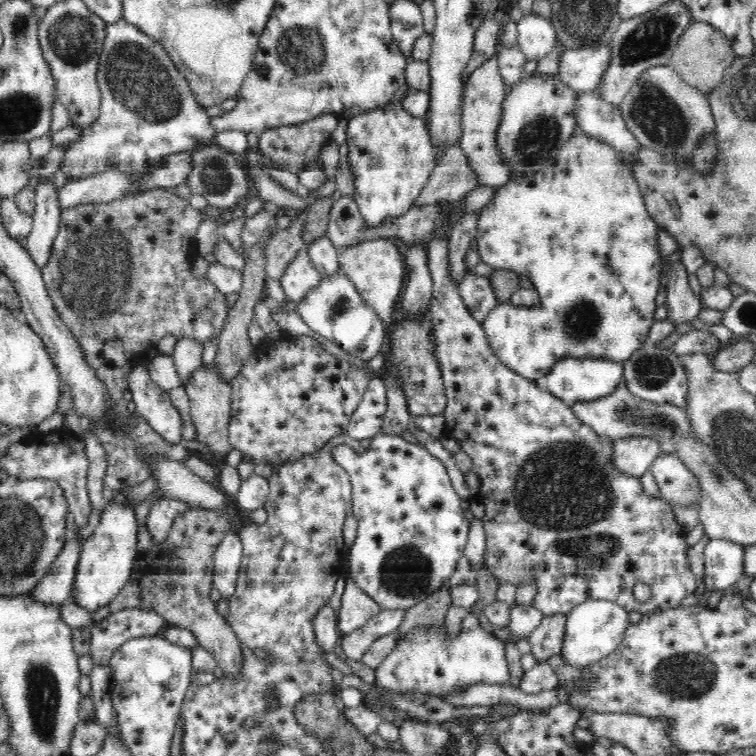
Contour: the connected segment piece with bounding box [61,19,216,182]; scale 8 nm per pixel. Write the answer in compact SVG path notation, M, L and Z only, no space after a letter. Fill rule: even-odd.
M123 19L107 24L97 81L101 106L96 120L84 127L72 123L80 128L81 137L69 144L61 164L67 182L100 175L108 168L121 168L142 178L168 156L202 150L216 136L206 109L193 99L188 81L171 56Z

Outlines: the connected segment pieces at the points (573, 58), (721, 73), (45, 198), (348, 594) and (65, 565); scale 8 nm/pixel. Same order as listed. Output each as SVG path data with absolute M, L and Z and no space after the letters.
M610 45L592 48L582 46L578 50L567 48L560 54L558 76L564 84L578 94L594 93L599 90L600 76L610 64Z
M694 21L675 47L672 65L688 86L696 88L701 95L710 96L726 78L728 67L735 62L736 56L730 41L721 31L715 30L710 24Z
M36 180L34 196L36 208L33 214L33 227L23 241L25 249L36 266L42 271L51 259L52 247L59 237L59 222L62 210L59 207L58 190L52 180Z
M352 578L346 579L345 583L341 606L336 613L337 625L344 634L350 634L362 628L370 618L381 611L381 608L354 583Z
M68 537L60 554L52 563L49 574L30 592L37 601L47 605L60 605L70 599L84 540L84 537Z

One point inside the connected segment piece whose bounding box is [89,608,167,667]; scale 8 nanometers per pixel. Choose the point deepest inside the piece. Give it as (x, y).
(107, 636)

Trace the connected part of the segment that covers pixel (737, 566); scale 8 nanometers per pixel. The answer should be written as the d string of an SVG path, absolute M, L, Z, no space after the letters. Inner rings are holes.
M709 538L704 548L703 558L705 559L706 586L713 590L729 592L736 589L736 584L743 584L744 581L744 549L725 538Z

